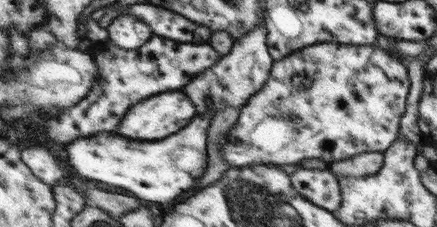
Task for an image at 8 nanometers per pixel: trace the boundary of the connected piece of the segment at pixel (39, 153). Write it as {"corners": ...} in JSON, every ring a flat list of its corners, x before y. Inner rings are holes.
{"corners":[[40,144,32,145,24,148,21,156,26,165,29,165,30,169,48,185,56,186,62,179,62,167,46,147]]}

